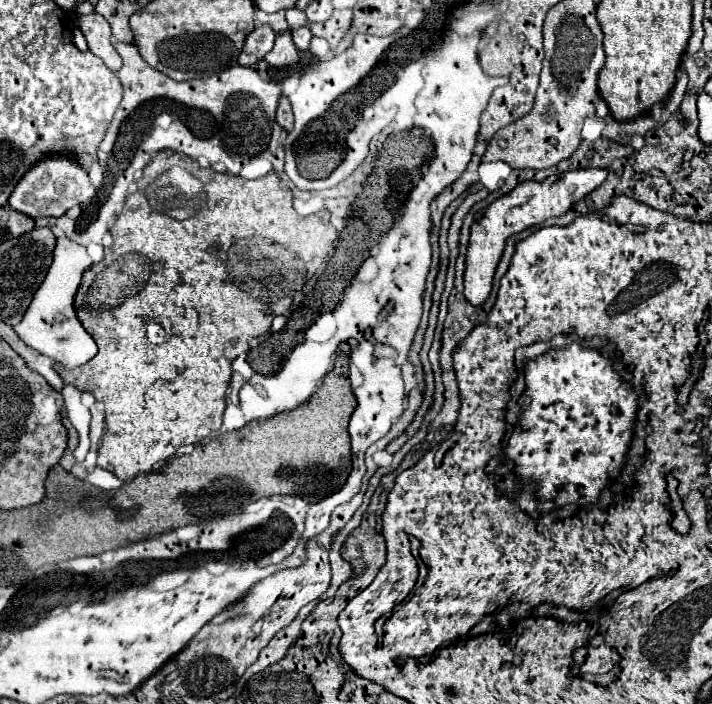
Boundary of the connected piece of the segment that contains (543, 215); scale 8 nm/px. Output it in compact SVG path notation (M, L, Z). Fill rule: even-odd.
M584 168L584 170L572 170L564 172L562 176L548 178L544 182L524 182L518 184L510 194L498 198L492 202L484 216L472 224L470 232L470 246L466 254L466 272L464 272L464 296L470 304L482 306L492 290L492 278L496 272L496 266L500 262L500 256L504 252L506 240L512 234L518 234L534 224L542 224L546 218L556 218L566 214L572 204L584 200L588 192L596 190L600 184L604 184L608 172L600 168Z

